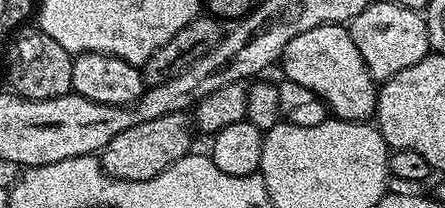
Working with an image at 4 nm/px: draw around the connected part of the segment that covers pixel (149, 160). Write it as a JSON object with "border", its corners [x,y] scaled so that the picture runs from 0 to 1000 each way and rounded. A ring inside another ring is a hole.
{"border":[[[416,538],[366,548],[366,567],[339,567],[339,587],[312,587],[276,644],[258,644],[249,683],[222,736],[229,808],[261,865],[328,865],[366,837],[402,760],[427,745],[434,692],[436,601]]]}

